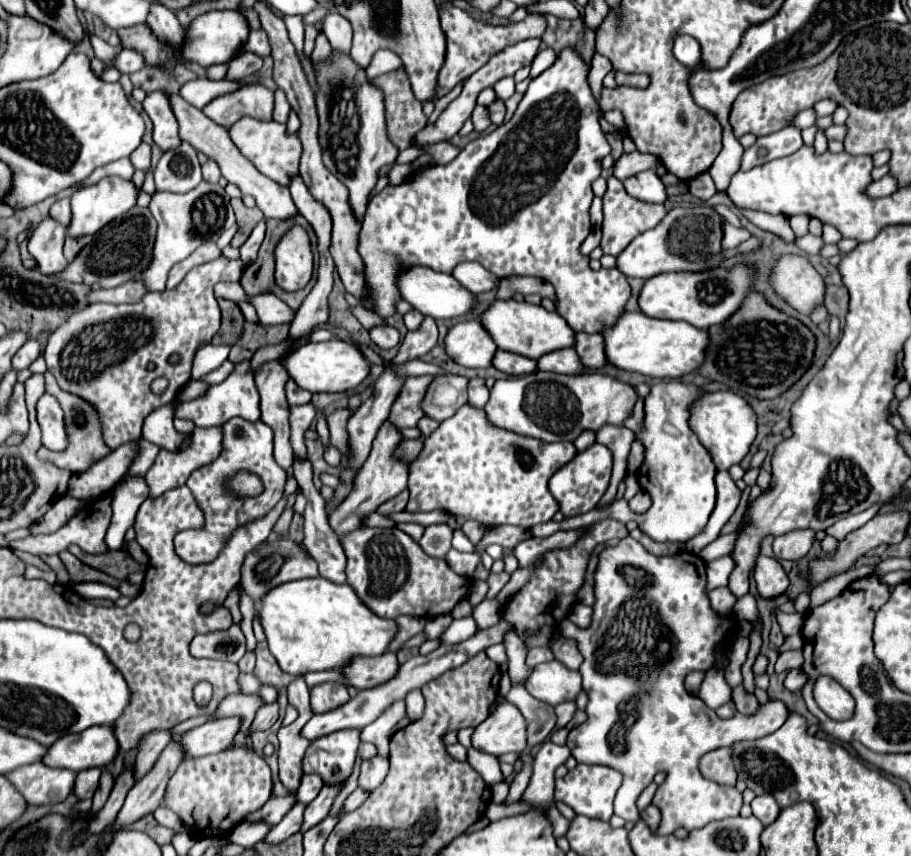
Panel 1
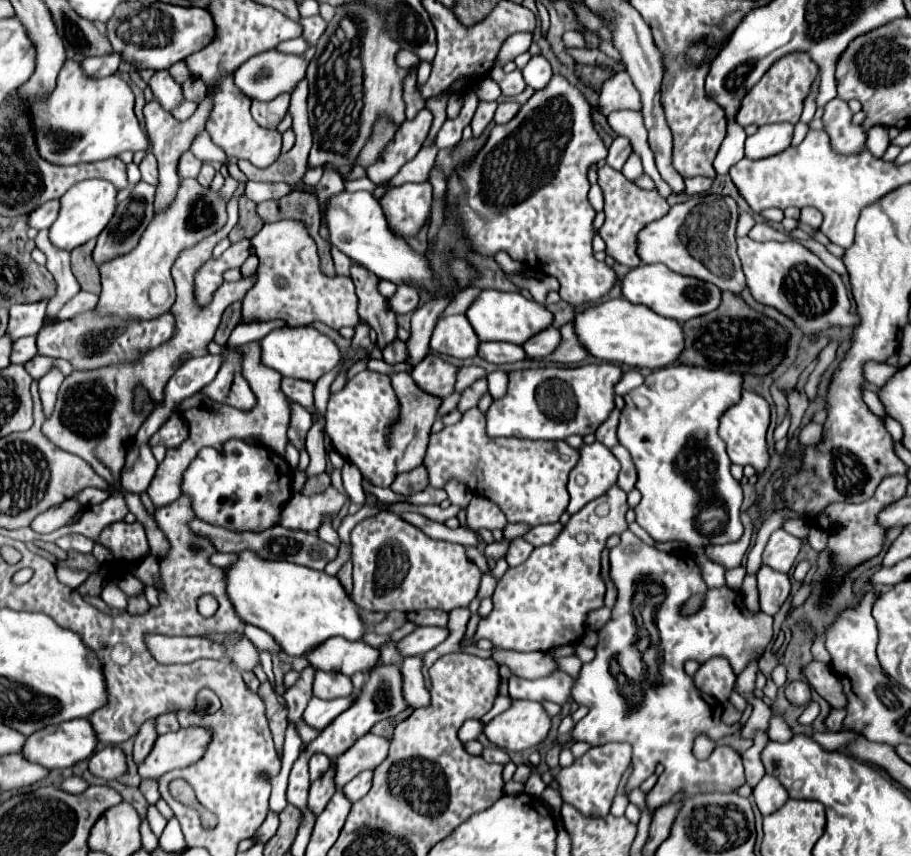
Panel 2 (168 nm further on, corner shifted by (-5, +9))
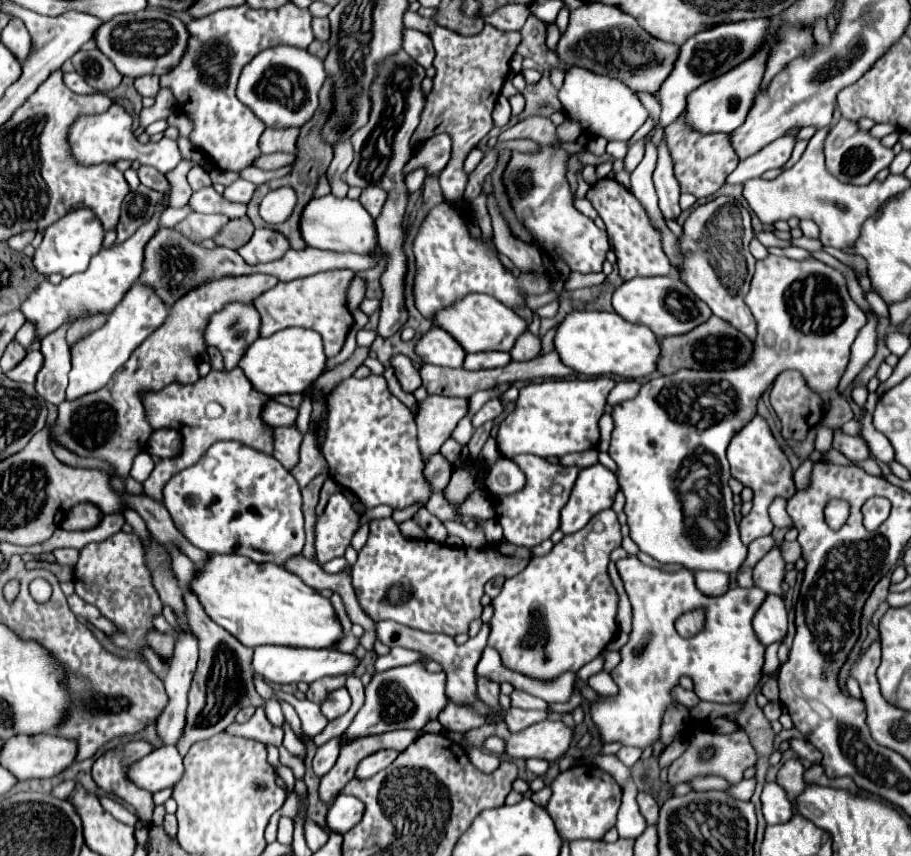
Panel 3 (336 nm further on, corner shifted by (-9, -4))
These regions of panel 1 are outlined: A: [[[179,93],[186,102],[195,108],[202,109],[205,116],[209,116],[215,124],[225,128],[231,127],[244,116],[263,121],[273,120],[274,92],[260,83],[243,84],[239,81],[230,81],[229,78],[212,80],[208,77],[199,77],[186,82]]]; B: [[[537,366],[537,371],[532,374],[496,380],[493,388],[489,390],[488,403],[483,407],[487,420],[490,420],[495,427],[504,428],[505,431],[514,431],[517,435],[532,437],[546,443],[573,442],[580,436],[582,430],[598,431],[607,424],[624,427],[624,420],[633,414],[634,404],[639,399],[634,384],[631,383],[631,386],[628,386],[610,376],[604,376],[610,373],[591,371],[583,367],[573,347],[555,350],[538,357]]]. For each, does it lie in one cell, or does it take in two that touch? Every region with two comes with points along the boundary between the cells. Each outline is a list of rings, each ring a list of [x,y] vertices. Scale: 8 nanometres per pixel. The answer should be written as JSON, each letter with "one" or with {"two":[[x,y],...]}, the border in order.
{"A":{"two":[[241,83],[234,91],[217,95],[202,109]]},"B":{"two":[[537,370],[541,369],[568,375],[577,375],[588,370]]}}

